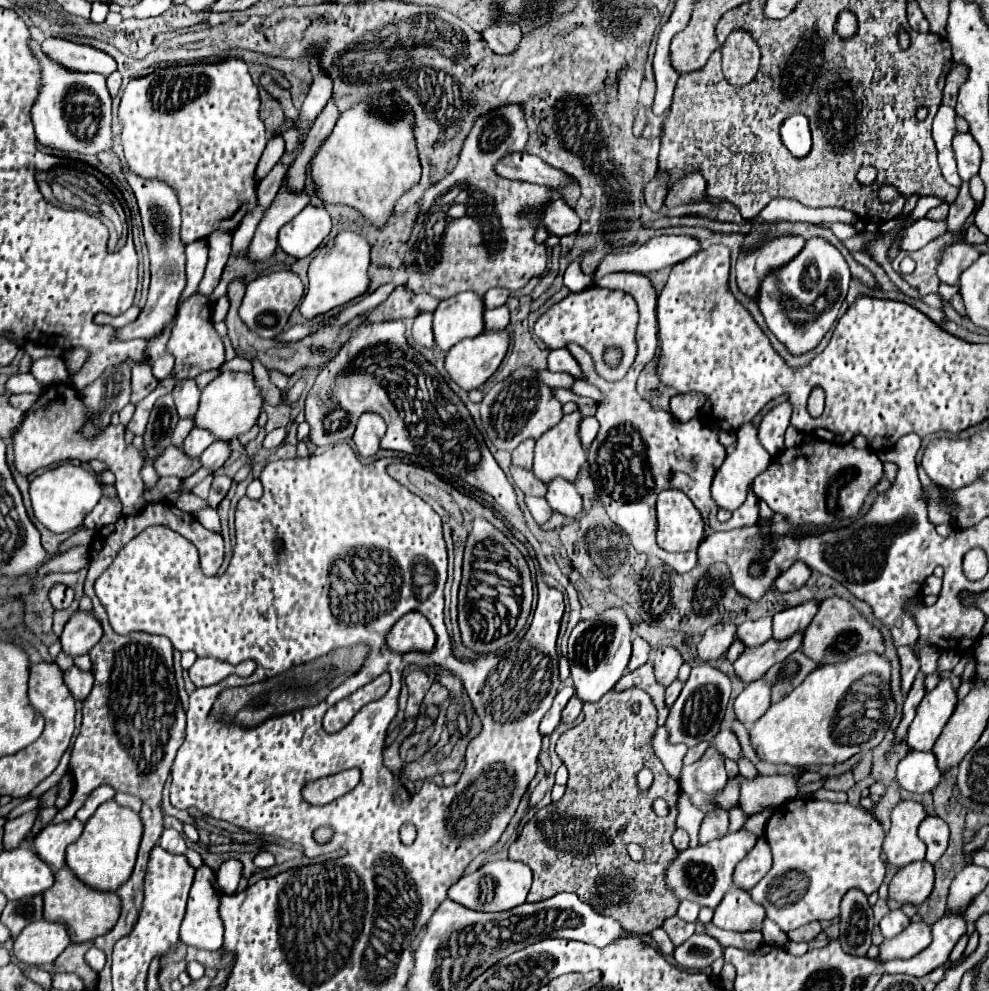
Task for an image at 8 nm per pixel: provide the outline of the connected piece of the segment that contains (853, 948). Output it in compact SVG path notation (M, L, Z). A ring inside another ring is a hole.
M850 890L842 900L840 916L840 944L842 950L856 956L866 956L872 946L874 916L872 906L860 894L860 890Z

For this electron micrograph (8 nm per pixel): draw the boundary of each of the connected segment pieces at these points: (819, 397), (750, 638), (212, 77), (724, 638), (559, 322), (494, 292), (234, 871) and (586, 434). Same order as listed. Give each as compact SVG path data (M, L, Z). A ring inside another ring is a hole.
M814 388L812 394L810 394L810 398L808 398L808 412L810 412L812 418L816 418L816 416L822 414L822 410L824 410L824 394L822 394L822 388L818 388L818 390Z
M772 618L748 620L738 628L738 638L746 646L760 646L772 636Z
M230 58L220 64L174 66L158 70L146 78L132 80L122 96L118 118L122 122L124 156L130 170L144 178L160 178L174 188L182 206L182 242L206 238L214 230L232 230L234 220L242 220L256 206L254 172L266 144L266 128L258 118L260 98L248 66Z
M720 624L712 626L712 630L706 630L700 644L698 644L698 658L700 660L716 660L720 658L730 644L736 638L736 626L734 624Z
M586 288L578 294L570 294L564 298L560 304L552 306L534 326L534 332L538 338L542 338L548 348L564 348L568 342L576 342L584 350L588 350L596 362L596 370L602 378L606 380L620 380L628 372L630 364L634 362L636 356L636 342L634 342L634 332L636 332L636 322L638 322L638 310L636 302L632 296L618 292L618 290L606 290L606 288ZM608 348L618 348L622 352L618 366L608 366L604 360L604 352Z
M492 288L492 290L488 290L488 292L484 294L484 304L486 304L486 308L496 308L496 306L506 304L508 296L510 296L510 290Z
M226 862L222 864L222 870L218 872L218 884L222 886L224 894L234 894L238 888L242 866L238 862Z
M584 418L580 424L580 438L582 438L584 450L588 450L588 446L596 438L596 434L598 434L598 420L596 418Z

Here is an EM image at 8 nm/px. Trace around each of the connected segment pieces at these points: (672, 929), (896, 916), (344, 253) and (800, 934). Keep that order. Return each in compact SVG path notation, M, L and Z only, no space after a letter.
M672 916L672 918L668 918L668 920L664 922L662 928L666 930L666 934L668 934L670 940L674 942L674 946L680 946L682 942L686 942L686 940L694 934L696 924L684 922L684 920L680 920L678 916Z
M890 910L882 920L880 920L880 930L884 938L894 938L900 934L906 926L910 924L910 918L902 910Z
M356 232L338 234L332 242L328 242L324 248L318 250L308 268L308 290L300 304L302 316L314 320L318 314L326 314L358 296L364 296L370 286L368 266L370 266L368 240Z
M812 922L812 924L804 924L804 926L788 932L788 938L792 942L812 942L820 932L822 932L820 924L818 922Z

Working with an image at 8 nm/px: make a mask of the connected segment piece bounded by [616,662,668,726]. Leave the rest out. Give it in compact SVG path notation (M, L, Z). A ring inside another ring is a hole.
M646 662L644 666L640 666L640 668L624 674L618 680L616 690L626 690L626 688L632 688L632 686L636 686L636 688L640 688L640 690L644 690L644 692L650 694L654 706L658 708L658 724L662 726L666 722L666 718L668 718L668 708L664 704L664 690L666 688L660 686L660 682L656 682L652 662Z

